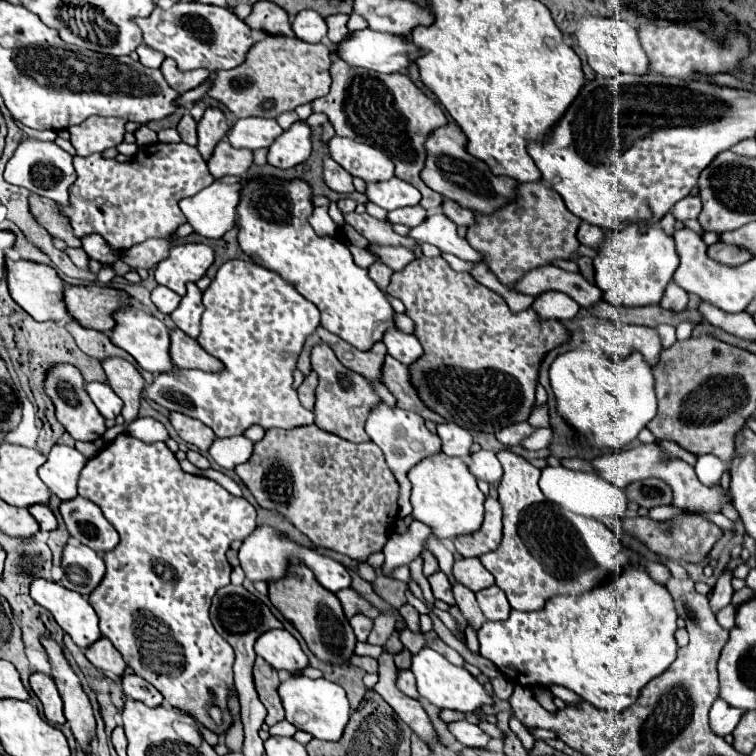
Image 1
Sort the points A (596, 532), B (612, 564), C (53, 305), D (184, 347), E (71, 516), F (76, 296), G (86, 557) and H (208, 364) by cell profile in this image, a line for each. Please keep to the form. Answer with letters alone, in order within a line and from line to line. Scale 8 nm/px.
A B
C
D H
E
F
G

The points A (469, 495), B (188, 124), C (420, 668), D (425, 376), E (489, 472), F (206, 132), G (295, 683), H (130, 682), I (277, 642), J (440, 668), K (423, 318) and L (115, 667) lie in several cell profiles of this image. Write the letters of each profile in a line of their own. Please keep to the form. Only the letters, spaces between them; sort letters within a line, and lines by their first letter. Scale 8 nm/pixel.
A
B
C J
D K
E
F
G
H
I
L

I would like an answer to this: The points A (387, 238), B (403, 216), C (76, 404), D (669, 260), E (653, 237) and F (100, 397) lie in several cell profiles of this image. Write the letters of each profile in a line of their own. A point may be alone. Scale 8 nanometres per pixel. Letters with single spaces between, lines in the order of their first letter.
A
B
C
D E
F

